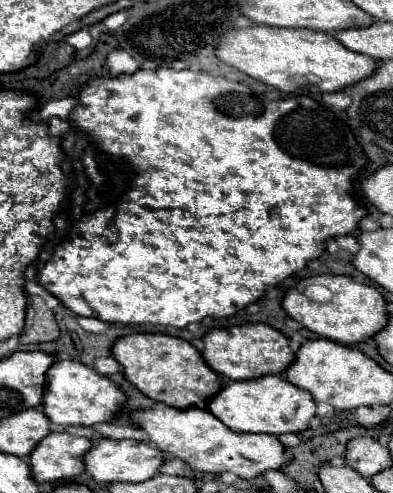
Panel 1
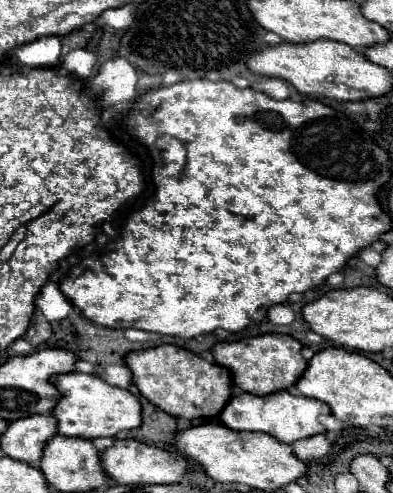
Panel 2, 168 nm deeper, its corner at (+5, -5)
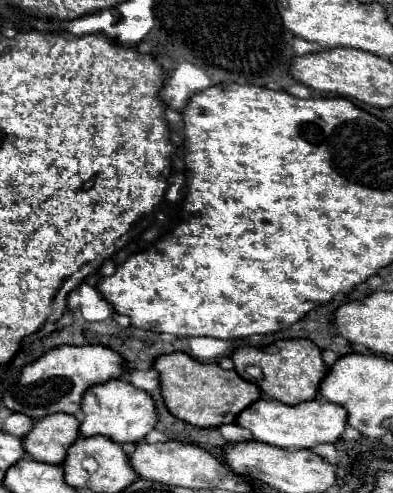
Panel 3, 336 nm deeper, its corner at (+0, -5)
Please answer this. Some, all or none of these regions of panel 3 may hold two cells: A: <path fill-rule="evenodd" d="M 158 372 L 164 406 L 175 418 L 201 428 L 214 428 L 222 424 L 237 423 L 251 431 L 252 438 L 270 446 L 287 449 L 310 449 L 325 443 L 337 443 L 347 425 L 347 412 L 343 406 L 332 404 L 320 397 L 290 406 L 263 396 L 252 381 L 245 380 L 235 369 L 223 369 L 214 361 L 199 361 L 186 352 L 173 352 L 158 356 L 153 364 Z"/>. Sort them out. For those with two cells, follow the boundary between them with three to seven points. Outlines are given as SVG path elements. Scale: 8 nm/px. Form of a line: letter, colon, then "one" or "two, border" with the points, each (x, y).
A: two, border (262, 396), (249, 404), (235, 418), (236, 421)

